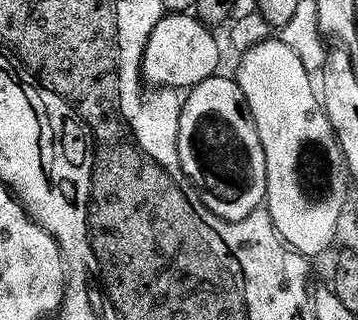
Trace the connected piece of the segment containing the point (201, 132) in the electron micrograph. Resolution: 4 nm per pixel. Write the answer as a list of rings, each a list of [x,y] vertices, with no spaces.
[[[223,75],[210,76],[186,93],[179,119],[179,161],[188,180],[198,189],[199,201],[217,218],[228,220],[231,224],[241,224],[258,208],[264,207],[267,198],[267,163],[259,131],[247,109],[247,99],[238,79],[231,77],[230,80]]]

